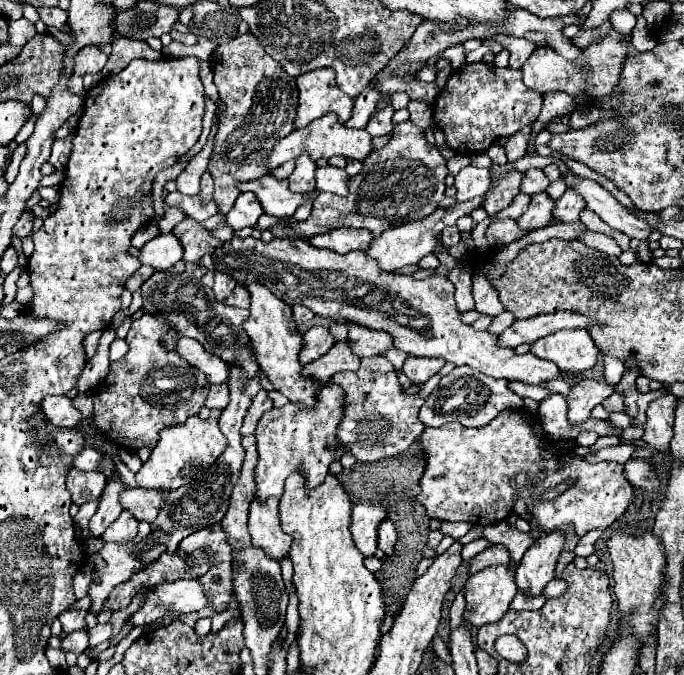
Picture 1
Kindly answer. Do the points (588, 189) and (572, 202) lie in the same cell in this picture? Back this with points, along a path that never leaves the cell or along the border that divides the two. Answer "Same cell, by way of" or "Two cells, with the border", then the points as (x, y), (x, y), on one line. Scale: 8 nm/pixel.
Two cells, with the border (568, 189), (573, 190), (574, 192), (577, 192), (578, 194), (580, 194), (580, 196), (582, 196), (582, 198), (585, 200), (586, 208)

